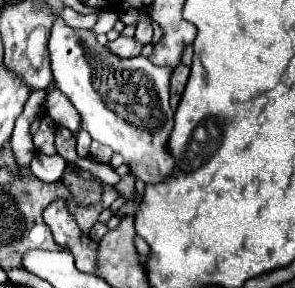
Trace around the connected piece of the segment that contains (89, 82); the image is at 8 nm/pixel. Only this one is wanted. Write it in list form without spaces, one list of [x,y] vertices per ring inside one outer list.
[[[57,18],[51,28],[49,56],[57,88],[79,110],[83,118],[83,130],[87,130],[93,140],[107,144],[113,152],[121,154],[125,158],[125,164],[131,168],[131,174],[135,174],[145,184],[165,182],[175,168],[175,158],[169,152],[169,136],[173,130],[173,110],[169,106],[171,70],[155,66],[143,56],[119,60],[117,56],[111,56],[111,52],[107,52],[107,46],[99,46],[89,30],[73,30],[61,18]]]

